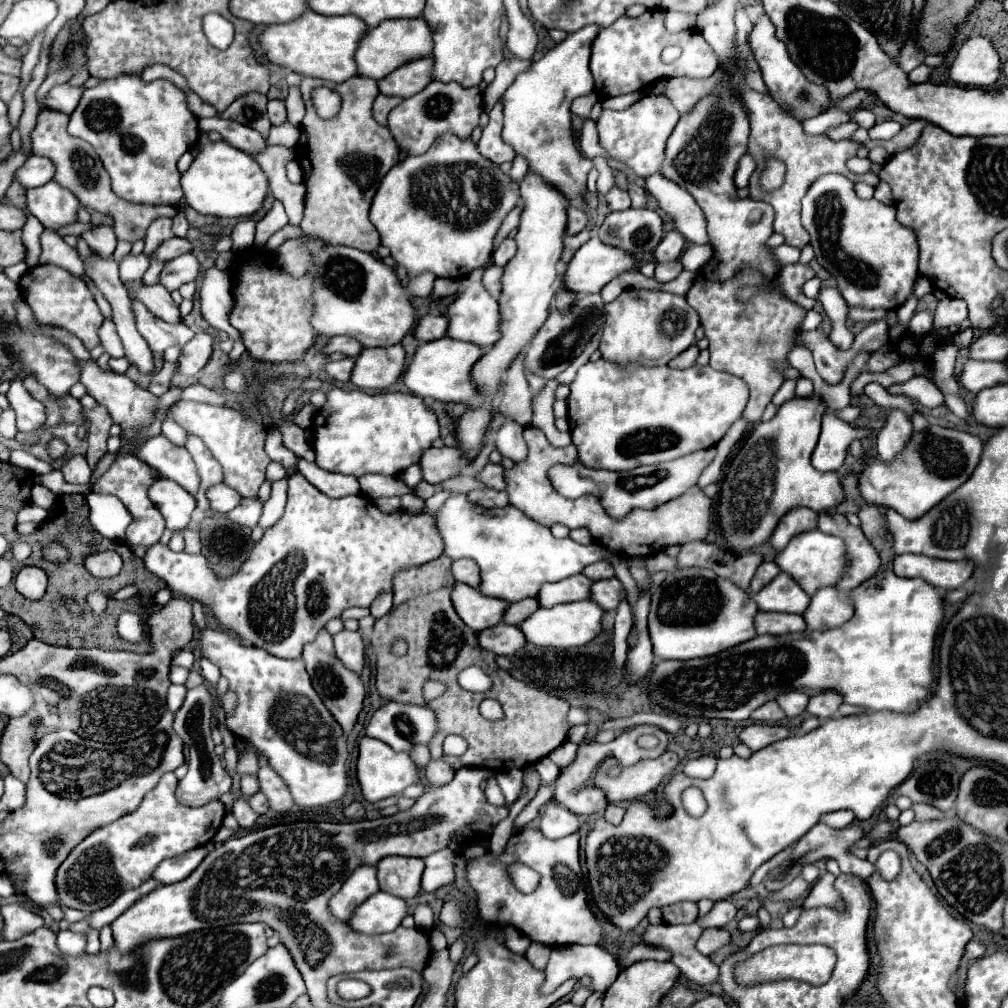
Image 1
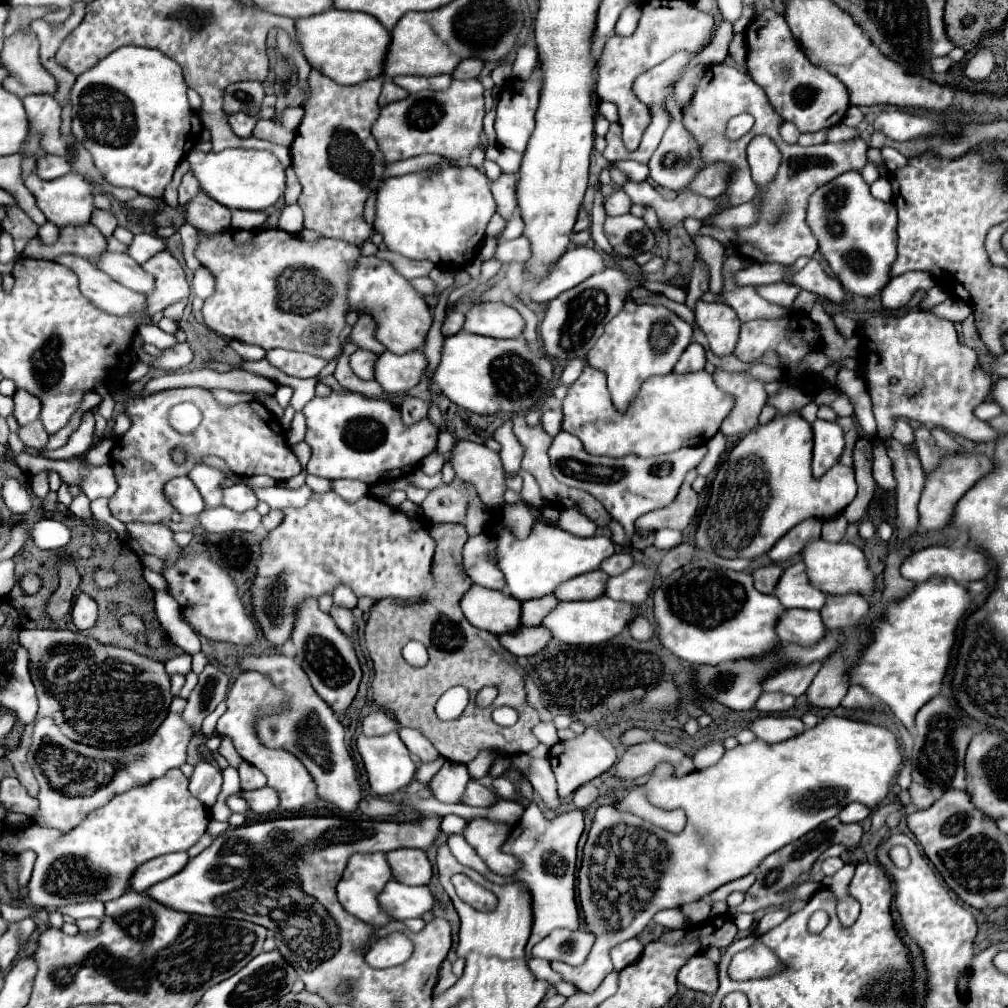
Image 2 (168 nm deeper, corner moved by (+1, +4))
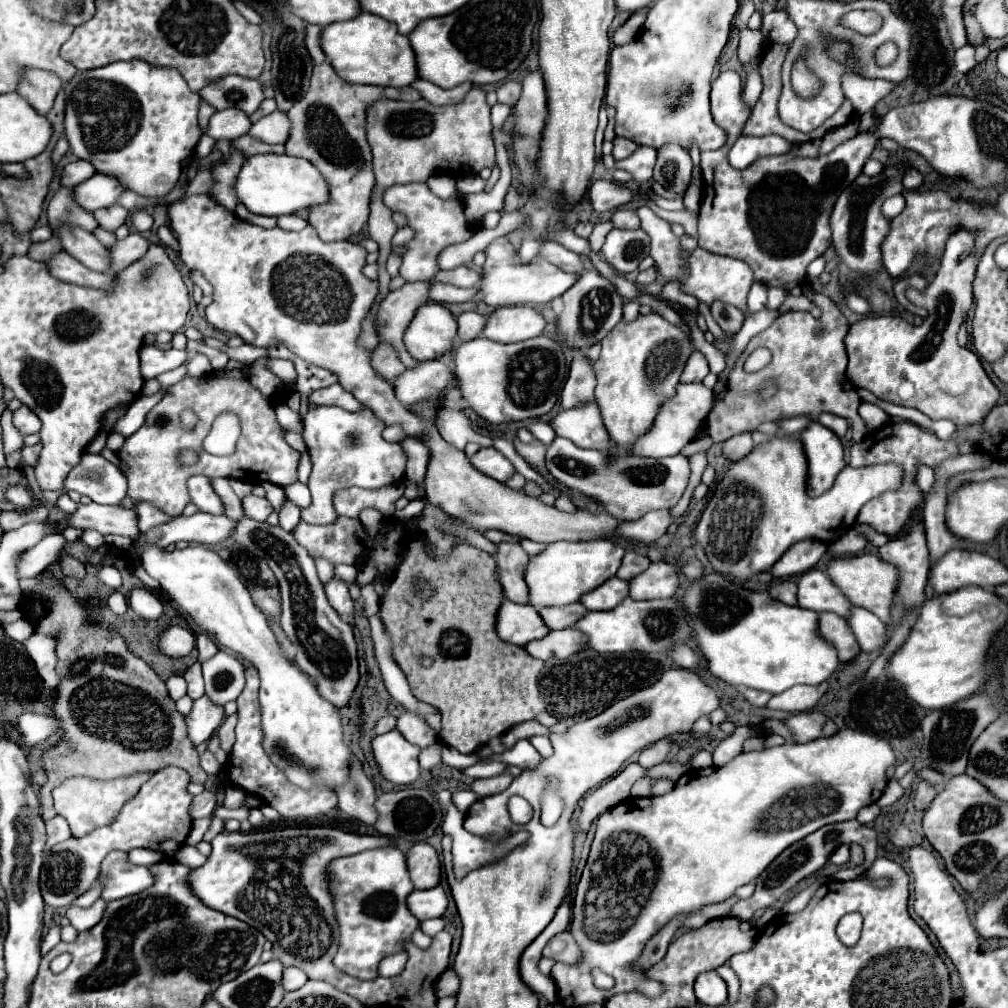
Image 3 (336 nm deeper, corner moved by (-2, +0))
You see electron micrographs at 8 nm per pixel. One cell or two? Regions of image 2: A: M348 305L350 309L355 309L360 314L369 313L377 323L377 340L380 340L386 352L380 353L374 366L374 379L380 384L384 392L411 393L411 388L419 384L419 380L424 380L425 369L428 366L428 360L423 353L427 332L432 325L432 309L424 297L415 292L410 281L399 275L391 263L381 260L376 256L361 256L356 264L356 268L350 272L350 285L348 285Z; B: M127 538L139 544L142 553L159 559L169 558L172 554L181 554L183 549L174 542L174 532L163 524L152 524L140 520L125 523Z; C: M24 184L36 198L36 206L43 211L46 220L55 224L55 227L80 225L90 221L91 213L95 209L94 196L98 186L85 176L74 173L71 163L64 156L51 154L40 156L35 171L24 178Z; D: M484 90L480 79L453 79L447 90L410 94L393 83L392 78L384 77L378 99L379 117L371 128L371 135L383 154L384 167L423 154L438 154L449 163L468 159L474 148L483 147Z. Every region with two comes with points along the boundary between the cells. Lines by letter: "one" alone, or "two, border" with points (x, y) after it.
A: two, border (386, 350), (389, 349), (394, 353), (400, 354), (416, 349), (421, 351)
B: one
C: two, border (71, 170), (69, 173), (50, 180), (43, 179), (34, 172)
D: two, border (410, 95), (395, 100), (380, 107)

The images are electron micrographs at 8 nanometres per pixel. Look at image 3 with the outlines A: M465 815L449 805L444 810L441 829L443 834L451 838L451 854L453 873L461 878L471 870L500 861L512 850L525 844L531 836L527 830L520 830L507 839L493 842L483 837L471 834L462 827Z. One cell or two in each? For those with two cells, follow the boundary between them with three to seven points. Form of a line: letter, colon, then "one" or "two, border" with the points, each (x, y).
A: one

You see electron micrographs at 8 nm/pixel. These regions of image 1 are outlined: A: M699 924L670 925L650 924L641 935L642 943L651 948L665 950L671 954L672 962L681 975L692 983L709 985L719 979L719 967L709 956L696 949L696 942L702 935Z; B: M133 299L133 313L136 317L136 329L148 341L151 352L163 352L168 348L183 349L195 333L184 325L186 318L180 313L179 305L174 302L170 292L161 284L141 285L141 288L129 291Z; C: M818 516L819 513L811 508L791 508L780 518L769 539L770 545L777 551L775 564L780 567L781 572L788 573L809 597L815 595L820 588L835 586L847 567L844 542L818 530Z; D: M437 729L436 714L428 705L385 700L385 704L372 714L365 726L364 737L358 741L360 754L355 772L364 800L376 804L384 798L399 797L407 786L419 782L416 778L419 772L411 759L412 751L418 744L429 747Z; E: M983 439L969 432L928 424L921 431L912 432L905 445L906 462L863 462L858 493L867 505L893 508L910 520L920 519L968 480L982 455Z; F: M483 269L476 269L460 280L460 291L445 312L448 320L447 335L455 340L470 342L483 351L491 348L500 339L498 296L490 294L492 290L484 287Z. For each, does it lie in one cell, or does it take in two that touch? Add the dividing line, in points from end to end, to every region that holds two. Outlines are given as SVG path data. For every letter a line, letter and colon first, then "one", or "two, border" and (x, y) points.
A: one
B: two, border (133, 299), (139, 300), (158, 318), (169, 323), (182, 323)
C: two, border (816, 527), (796, 533), (782, 549), (777, 551)
D: two, border (364, 735), (381, 739), (395, 751), (404, 751), (410, 757)
E: one
F: one

